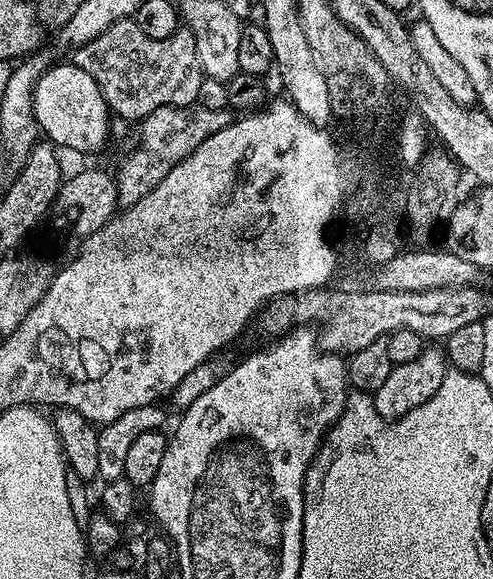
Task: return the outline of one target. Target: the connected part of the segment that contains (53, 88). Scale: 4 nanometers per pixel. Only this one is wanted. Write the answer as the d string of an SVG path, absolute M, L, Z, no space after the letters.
M72 61L51 65L39 77L33 90L33 115L40 134L58 148L69 151L95 151L109 135L109 103L95 77L79 69Z

